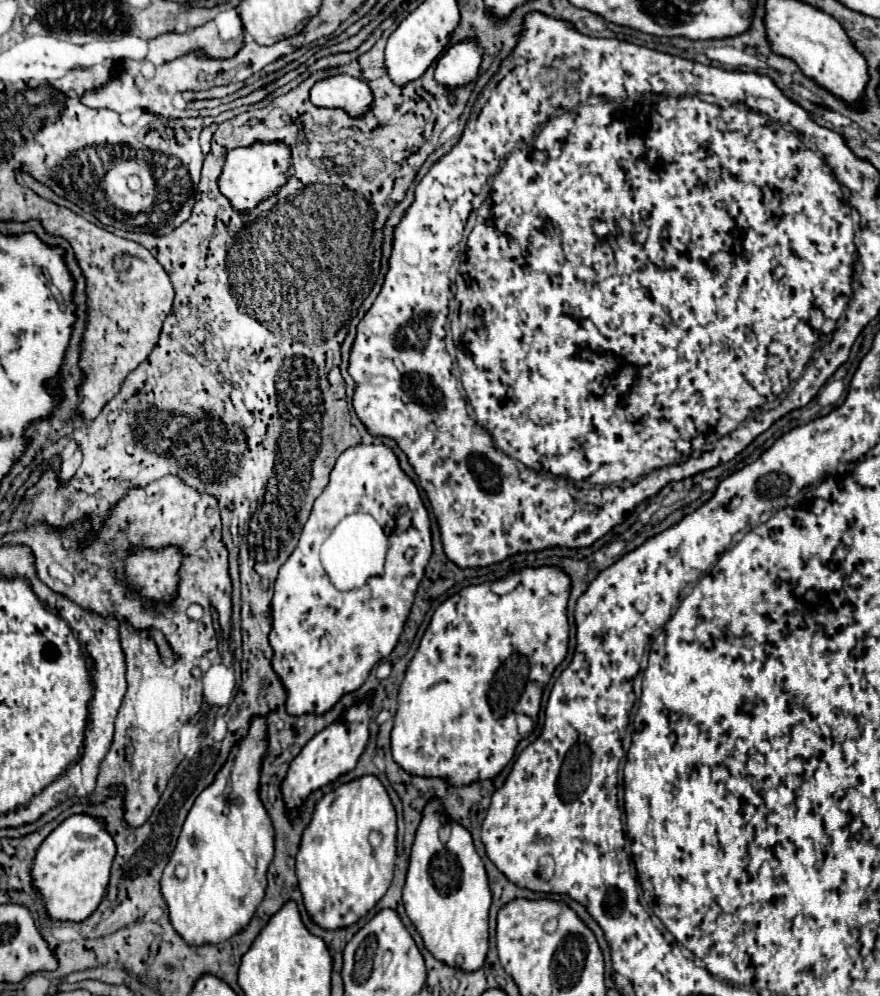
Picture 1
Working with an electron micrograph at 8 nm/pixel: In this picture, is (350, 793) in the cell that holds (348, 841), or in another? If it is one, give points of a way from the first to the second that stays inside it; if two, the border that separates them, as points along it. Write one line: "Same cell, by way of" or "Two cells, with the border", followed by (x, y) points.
Same cell, by way of (343, 817)

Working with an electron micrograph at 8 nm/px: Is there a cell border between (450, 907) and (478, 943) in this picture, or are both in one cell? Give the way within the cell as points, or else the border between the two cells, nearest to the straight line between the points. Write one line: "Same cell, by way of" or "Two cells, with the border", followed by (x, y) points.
Same cell, by way of (459, 915)

